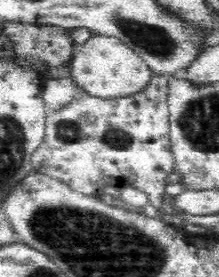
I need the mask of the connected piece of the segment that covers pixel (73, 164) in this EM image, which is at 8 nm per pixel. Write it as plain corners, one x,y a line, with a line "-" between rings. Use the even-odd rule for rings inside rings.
154,75
144,92
124,99
96,98
78,87
77,94
66,106
47,115
44,140
32,156
34,171
61,180
72,190
88,196
98,196
104,193
104,188
132,186
148,194
149,204
158,209
157,218
182,229
185,220
166,214
161,208
166,185
170,184
168,176
176,172
176,158
169,139
169,80
166,76

